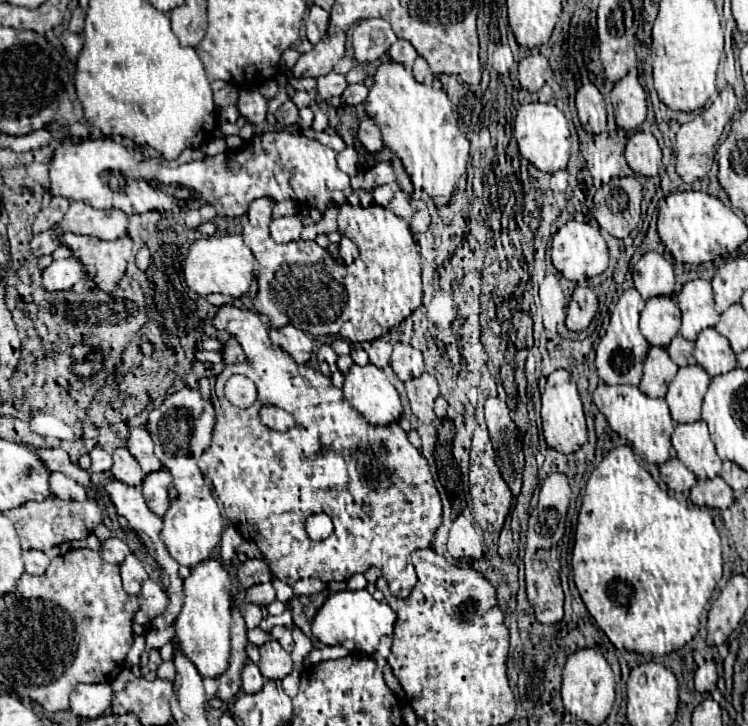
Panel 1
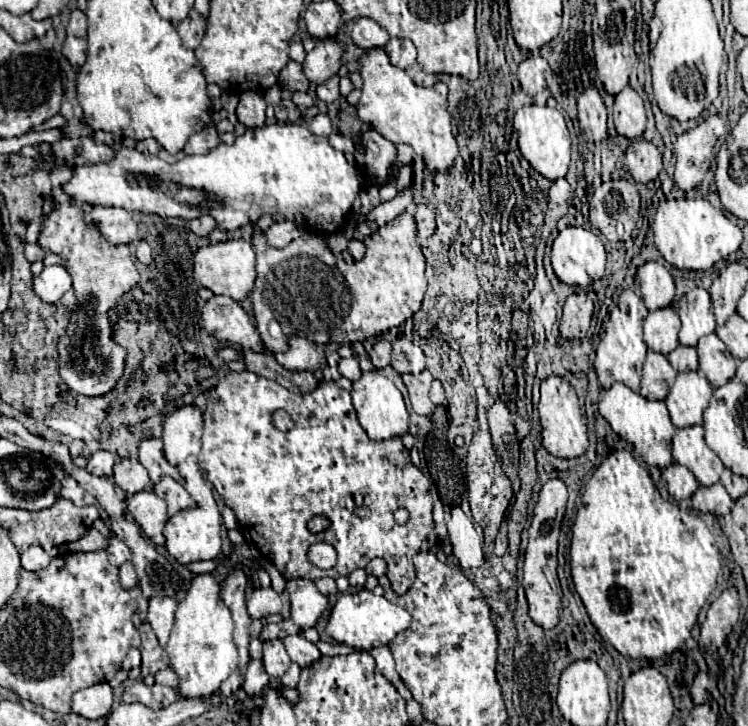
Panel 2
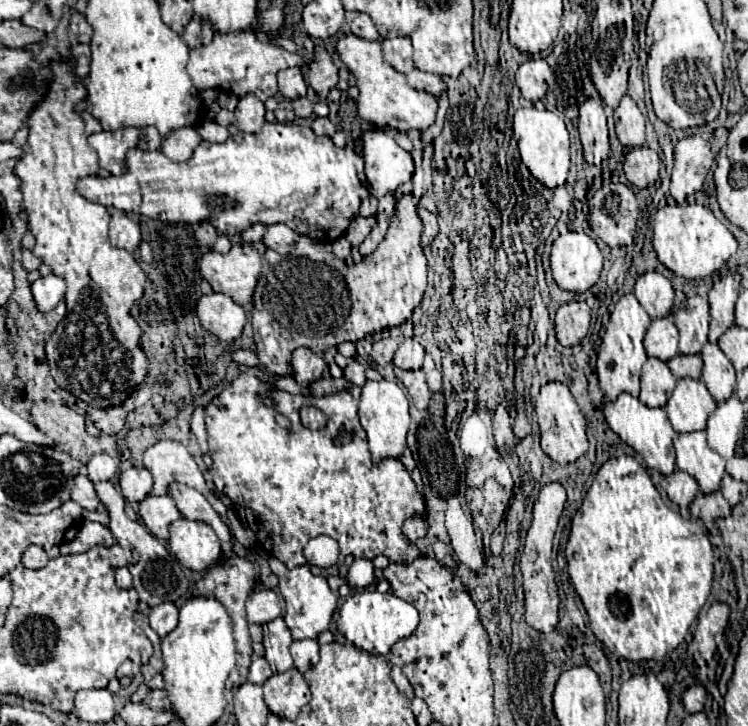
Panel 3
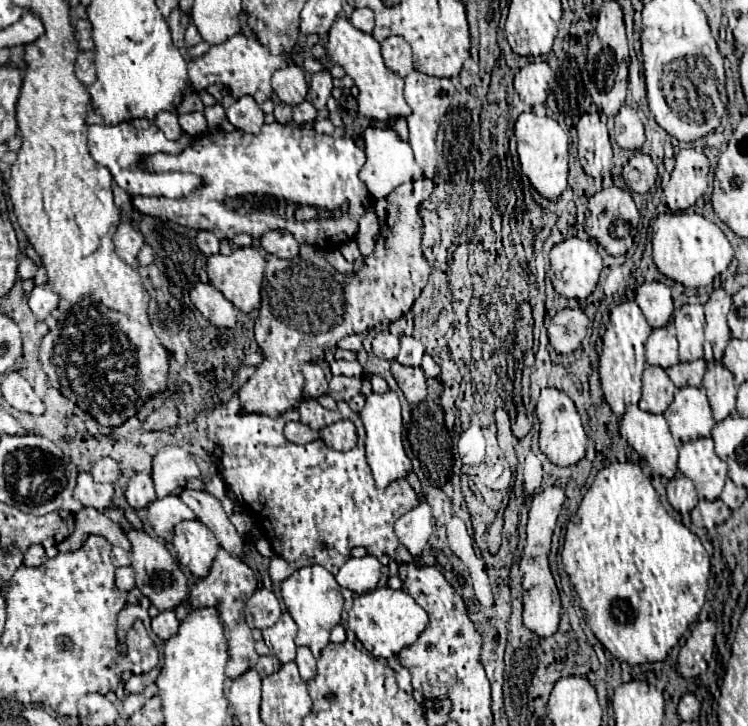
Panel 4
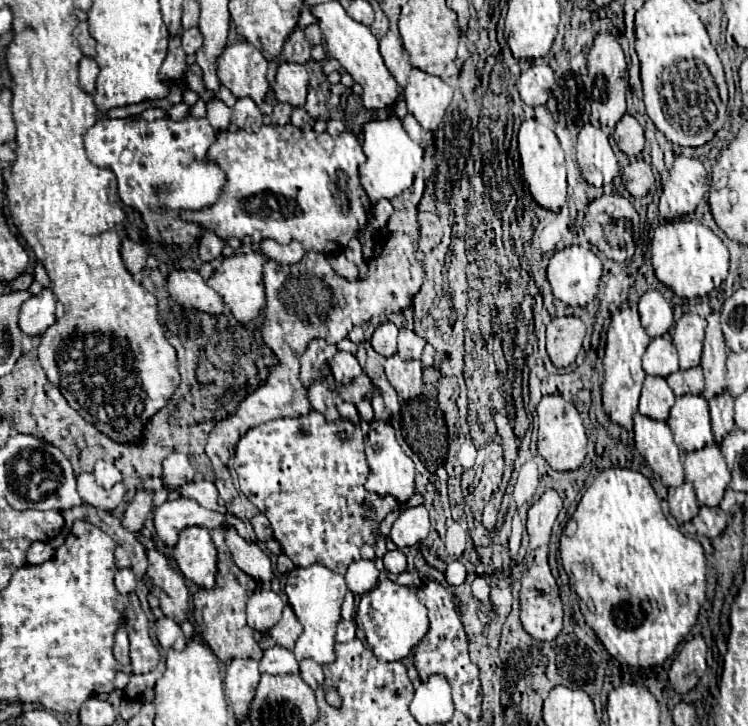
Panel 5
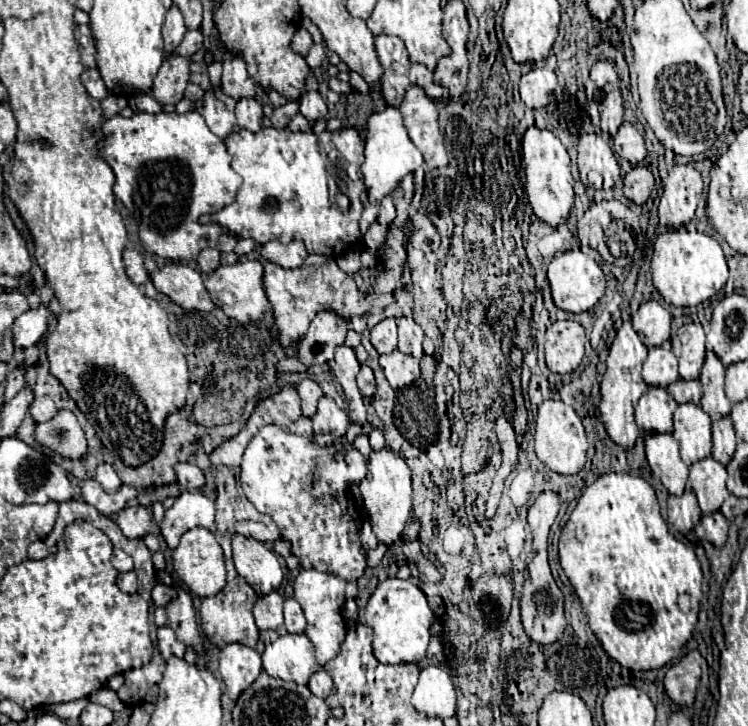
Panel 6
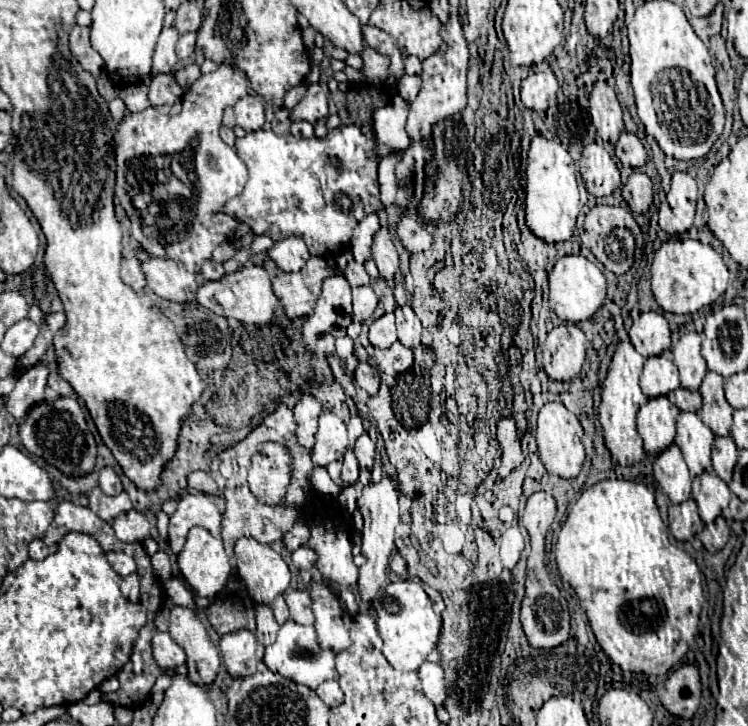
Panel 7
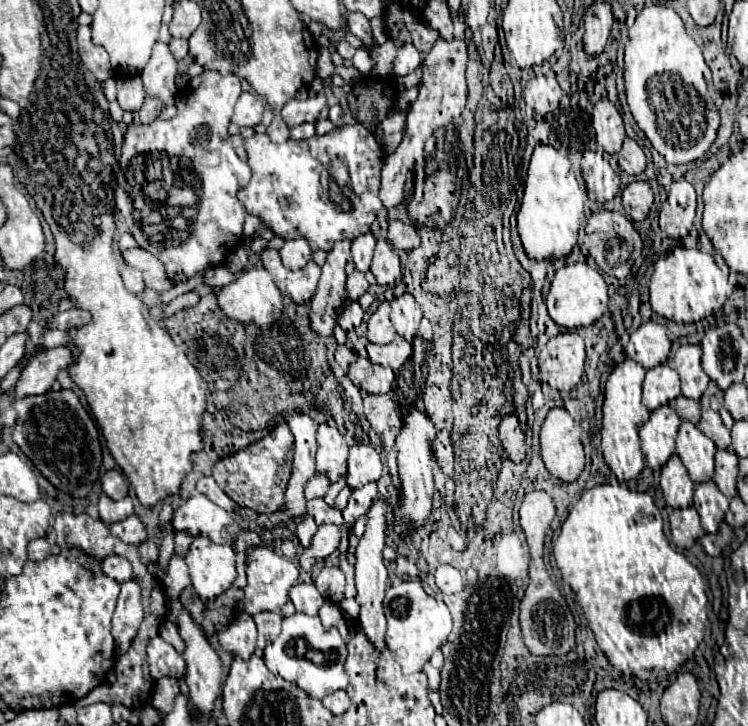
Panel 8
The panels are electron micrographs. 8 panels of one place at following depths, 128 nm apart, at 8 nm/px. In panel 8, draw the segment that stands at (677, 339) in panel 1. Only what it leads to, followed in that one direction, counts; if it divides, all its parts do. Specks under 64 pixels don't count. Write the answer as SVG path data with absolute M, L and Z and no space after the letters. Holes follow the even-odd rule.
M678 396L678 398L670 400L668 404L678 412L680 418L698 424L698 420L700 420L700 402L698 400L690 400L686 396Z

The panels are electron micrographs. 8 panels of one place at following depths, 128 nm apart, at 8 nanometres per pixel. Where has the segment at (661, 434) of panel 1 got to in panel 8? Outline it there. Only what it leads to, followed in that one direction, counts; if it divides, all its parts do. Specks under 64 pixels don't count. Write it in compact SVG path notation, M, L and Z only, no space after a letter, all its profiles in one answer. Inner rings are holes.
M672 454L670 460L660 470L660 486L664 500L672 508L686 508L692 504L694 482L688 478L688 472L678 454Z

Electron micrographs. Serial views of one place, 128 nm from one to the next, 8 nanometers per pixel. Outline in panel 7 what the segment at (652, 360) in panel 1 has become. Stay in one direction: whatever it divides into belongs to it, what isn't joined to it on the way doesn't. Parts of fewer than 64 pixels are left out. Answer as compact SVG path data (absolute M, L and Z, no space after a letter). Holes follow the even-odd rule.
M666 396L650 398L636 414L636 426L638 434L644 440L644 450L650 456L656 456L664 448L668 448L674 442L676 434L676 418L678 408L670 404Z

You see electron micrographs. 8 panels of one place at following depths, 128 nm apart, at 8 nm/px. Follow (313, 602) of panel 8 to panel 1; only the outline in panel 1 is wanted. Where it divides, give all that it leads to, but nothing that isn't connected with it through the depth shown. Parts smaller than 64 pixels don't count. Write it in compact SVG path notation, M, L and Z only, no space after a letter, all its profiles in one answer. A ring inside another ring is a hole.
M268 640L266 644L260 646L258 668L260 668L264 678L282 680L282 678L286 678L292 672L294 662L292 662L292 656L280 646L280 642Z

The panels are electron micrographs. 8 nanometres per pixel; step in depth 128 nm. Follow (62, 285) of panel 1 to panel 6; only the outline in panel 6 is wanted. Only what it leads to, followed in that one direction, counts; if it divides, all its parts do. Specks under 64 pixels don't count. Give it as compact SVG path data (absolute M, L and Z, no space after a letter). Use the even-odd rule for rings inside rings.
M40 304L38 308L30 308L22 316L18 316L18 320L14 322L14 346L16 348L34 346L48 330L48 320L50 320L50 312L46 304Z

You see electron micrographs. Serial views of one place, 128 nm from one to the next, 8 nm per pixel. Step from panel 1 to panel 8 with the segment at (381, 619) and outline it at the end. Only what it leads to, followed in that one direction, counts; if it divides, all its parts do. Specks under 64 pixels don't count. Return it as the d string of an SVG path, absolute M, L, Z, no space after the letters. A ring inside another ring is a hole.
M406 580L398 586L390 586L384 598L384 614L388 620L386 646L390 648L396 662L402 666L402 672L406 674L420 672L432 652L446 642L452 630L452 618L446 604L428 596L420 580Z

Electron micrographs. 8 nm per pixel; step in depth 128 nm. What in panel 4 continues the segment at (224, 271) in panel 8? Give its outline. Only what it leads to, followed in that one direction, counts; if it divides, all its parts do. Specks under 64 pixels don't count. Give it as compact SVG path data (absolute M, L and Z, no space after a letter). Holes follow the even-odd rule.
M200 230L198 236L196 236L196 244L198 248L206 254L206 256L212 256L212 254L218 254L218 238L212 234L212 232L206 232L206 230Z

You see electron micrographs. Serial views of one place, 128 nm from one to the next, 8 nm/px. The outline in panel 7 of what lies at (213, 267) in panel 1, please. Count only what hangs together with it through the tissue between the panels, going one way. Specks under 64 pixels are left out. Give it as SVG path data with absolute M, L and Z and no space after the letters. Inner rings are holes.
M244 266L232 274L222 276L220 280L208 280L200 286L198 294L198 304L208 308L214 314L226 316L226 318L236 318L238 322L248 322L248 324L266 324L270 322L274 308L278 304L272 284L268 278L268 272L262 266Z

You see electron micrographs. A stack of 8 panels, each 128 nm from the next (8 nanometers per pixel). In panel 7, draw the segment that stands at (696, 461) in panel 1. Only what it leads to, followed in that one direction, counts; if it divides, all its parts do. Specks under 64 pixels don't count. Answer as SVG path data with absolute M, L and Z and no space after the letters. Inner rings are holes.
M714 470L698 474L692 482L692 498L696 500L698 512L706 524L714 522L720 516L720 512L728 506L730 496L732 494L726 482L720 480Z

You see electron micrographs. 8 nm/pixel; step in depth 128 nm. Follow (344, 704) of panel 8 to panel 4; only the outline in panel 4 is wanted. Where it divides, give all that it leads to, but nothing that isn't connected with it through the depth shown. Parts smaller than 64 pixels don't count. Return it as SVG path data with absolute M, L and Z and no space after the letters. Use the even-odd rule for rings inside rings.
M298 646L296 650L296 664L300 668L300 676L304 680L310 680L316 674L316 658L306 646Z

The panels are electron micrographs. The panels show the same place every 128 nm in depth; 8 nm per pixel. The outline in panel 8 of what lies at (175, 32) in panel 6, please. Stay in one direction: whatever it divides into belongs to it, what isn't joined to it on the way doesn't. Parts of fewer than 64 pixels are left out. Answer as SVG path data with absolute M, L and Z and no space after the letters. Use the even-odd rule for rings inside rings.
M166 42L154 44L152 58L140 76L148 94L160 98L166 106L176 104L176 94L178 94L178 88L174 84L176 60Z

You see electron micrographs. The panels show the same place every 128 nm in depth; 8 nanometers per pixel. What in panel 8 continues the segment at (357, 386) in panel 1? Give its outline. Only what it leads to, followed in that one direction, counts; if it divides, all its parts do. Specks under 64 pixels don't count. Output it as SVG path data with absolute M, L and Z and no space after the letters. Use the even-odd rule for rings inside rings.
M382 498L374 500L368 514L366 514L366 532L360 538L360 544L356 548L356 602L360 604L360 628L368 634L370 642L374 644L384 644L384 632L386 632L386 618L382 612L382 600L386 592L386 582L388 582L388 570L382 558L382 550L386 548L386 530L390 528L390 504Z

